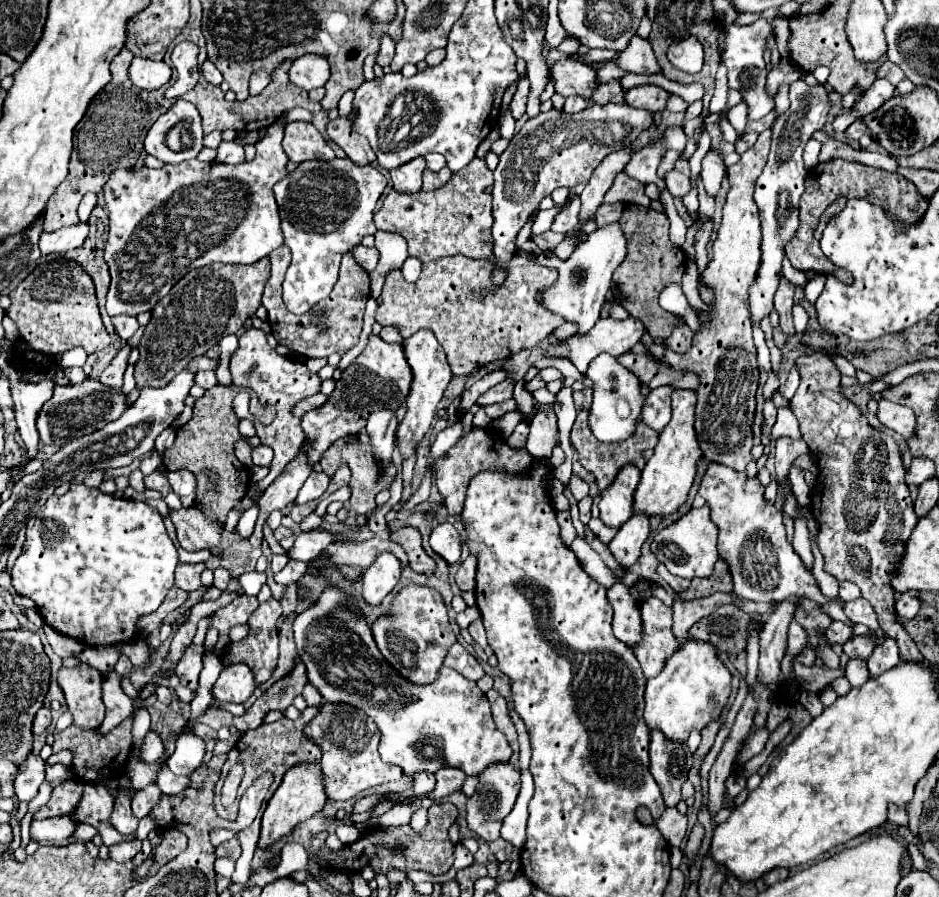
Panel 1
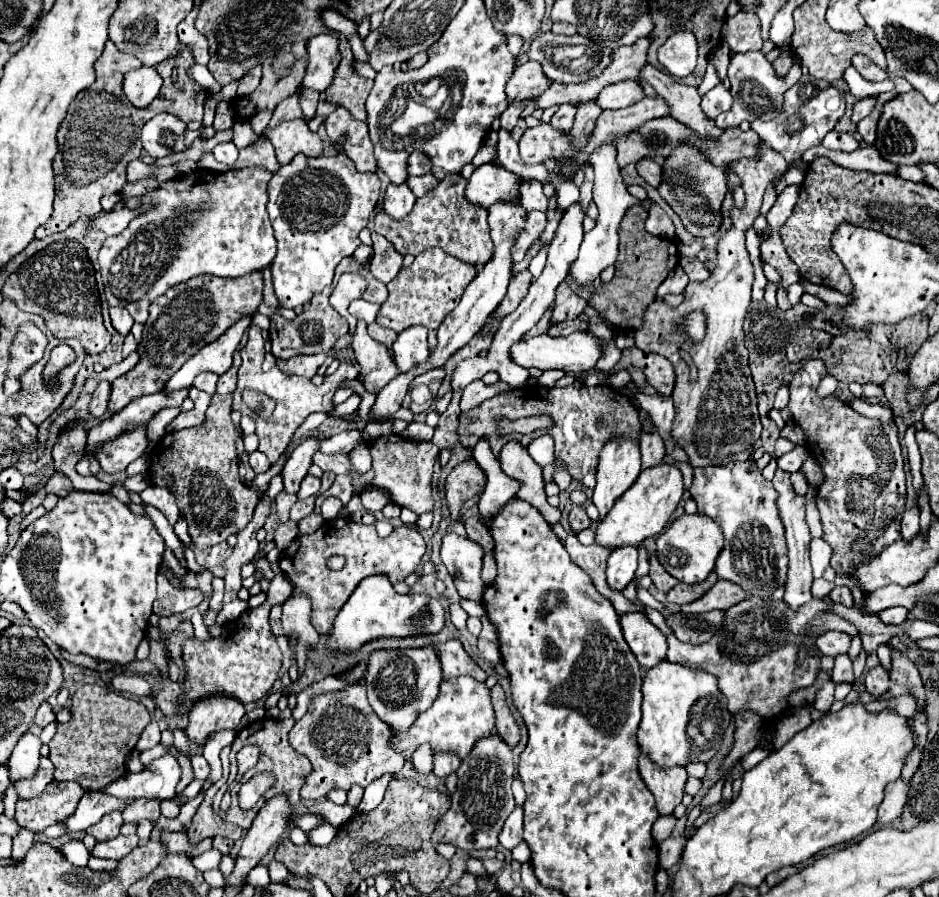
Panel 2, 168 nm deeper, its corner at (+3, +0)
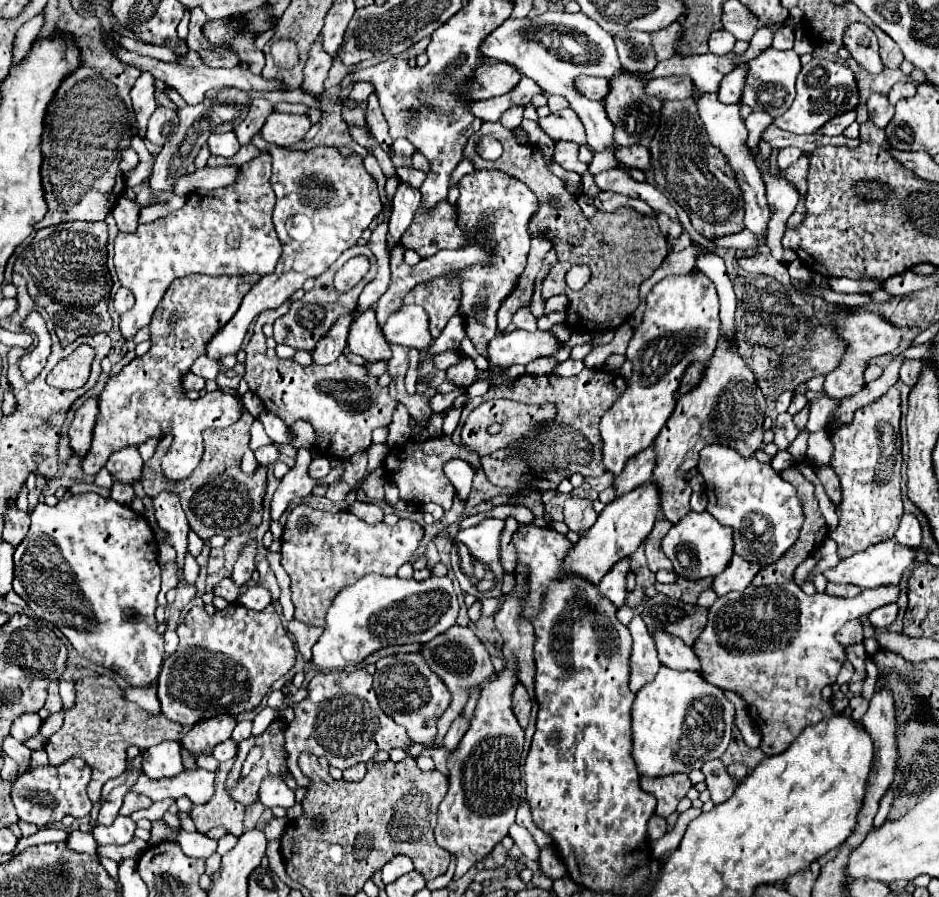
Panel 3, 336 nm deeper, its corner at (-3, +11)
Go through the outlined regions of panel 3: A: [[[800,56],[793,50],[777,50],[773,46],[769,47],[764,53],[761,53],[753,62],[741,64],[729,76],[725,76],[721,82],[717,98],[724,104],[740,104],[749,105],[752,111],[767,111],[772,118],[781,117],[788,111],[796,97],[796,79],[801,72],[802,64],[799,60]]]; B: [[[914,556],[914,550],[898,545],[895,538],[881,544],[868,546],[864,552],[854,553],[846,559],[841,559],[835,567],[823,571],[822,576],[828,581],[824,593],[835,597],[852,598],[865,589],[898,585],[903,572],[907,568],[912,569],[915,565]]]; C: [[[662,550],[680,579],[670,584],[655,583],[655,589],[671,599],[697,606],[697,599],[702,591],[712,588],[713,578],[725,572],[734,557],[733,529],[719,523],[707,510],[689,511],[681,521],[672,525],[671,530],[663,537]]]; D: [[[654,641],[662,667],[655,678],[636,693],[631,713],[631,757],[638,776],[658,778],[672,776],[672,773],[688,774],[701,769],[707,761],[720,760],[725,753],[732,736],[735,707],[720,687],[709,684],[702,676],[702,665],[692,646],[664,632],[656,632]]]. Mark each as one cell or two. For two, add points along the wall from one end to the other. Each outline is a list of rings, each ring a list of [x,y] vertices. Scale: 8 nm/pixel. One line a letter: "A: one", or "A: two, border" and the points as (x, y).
A: two, border (748, 63), (745, 82), (741, 101)
B: two, border (828, 584), (853, 584), (861, 590)
C: two, border (680, 578), (682, 577), (687, 580), (712, 578)
D: two, border (662, 666), (668, 666), (677, 670), (692, 670), (701, 674)

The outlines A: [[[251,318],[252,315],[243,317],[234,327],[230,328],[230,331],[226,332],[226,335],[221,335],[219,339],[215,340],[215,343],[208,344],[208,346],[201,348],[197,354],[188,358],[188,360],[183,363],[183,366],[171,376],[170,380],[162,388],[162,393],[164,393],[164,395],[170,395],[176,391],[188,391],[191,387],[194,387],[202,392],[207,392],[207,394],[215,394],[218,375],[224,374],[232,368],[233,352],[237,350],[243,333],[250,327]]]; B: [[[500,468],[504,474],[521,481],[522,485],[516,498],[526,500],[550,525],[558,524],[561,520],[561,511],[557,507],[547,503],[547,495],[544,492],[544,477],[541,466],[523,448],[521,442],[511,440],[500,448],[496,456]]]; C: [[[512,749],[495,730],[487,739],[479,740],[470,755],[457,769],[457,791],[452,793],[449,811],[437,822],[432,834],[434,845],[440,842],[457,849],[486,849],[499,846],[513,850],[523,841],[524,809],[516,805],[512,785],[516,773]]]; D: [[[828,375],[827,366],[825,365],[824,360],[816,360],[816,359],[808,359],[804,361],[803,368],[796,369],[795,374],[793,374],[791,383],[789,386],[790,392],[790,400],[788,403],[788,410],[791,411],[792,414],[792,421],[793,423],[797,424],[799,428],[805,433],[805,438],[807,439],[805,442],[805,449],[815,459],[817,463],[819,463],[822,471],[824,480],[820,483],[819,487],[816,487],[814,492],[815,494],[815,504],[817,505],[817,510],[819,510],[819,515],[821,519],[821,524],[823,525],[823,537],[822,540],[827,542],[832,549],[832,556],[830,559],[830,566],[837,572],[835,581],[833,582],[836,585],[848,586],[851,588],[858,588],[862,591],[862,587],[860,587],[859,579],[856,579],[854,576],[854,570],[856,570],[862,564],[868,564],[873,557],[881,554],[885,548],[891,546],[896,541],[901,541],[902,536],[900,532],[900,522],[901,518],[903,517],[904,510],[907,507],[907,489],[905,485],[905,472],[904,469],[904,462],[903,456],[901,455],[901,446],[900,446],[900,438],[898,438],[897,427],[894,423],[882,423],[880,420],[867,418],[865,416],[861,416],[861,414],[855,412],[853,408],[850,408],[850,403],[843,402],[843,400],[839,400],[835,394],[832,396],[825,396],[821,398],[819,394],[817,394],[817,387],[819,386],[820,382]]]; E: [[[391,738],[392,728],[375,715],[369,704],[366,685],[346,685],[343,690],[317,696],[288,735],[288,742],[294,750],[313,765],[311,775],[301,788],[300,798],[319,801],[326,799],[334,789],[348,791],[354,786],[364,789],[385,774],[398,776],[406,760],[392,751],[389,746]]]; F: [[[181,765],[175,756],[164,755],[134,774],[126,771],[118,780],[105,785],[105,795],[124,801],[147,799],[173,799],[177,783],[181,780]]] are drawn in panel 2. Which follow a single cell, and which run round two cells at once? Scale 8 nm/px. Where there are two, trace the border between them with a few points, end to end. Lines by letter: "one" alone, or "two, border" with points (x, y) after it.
A: two, border (218, 374), (212, 370), (205, 370), (194, 378), (192, 381), (193, 386)
B: one
C: two, border (516, 805), (504, 820), (497, 836), (500, 845)
D: one
E: one
F: one

